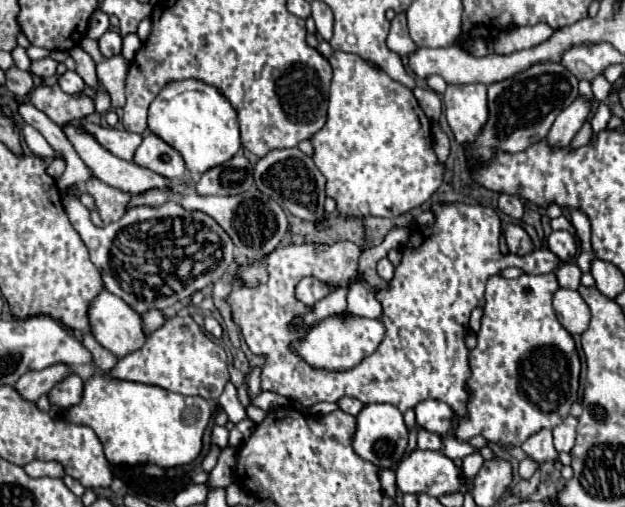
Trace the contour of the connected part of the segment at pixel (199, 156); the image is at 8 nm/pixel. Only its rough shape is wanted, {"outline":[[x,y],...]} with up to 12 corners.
{"outline":[[199,79],[167,83],[153,133],[197,175],[241,147],[237,109]]}

